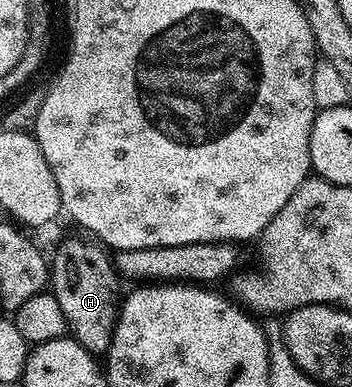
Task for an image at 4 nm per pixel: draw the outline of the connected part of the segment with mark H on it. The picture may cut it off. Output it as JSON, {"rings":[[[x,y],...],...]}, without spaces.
{"rings":[[[79,235],[61,240],[55,256],[50,256],[49,287],[57,297],[57,305],[61,305],[61,313],[65,313],[70,338],[76,339],[86,351],[106,353],[115,332],[115,294],[121,279],[108,248],[94,238]]]}

